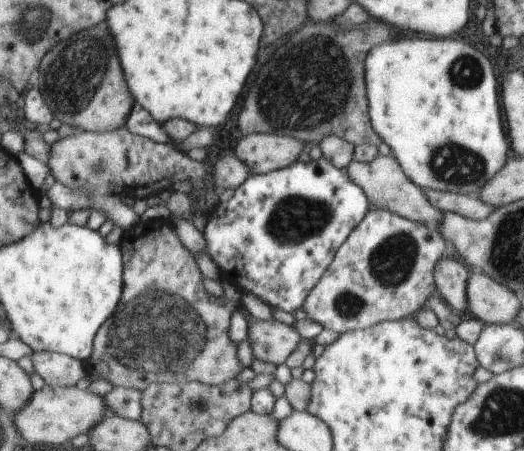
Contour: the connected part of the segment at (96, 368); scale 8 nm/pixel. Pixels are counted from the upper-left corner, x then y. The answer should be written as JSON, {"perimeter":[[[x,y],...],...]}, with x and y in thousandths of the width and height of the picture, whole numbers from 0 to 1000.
{"perimeter":[[[273,483],[252,508],[237,510],[227,537],[237,601],[233,659],[212,703],[189,725],[176,765],[176,787],[158,803],[174,845],[200,843],[219,858],[273,867],[288,849],[376,845],[418,856],[435,843],[460,840],[466,809],[454,796],[452,767],[435,743],[439,701],[447,678],[460,676],[462,645],[435,621],[426,630],[427,659],[416,672],[389,641],[389,614],[374,576],[336,521],[324,483],[288,488]]]}

